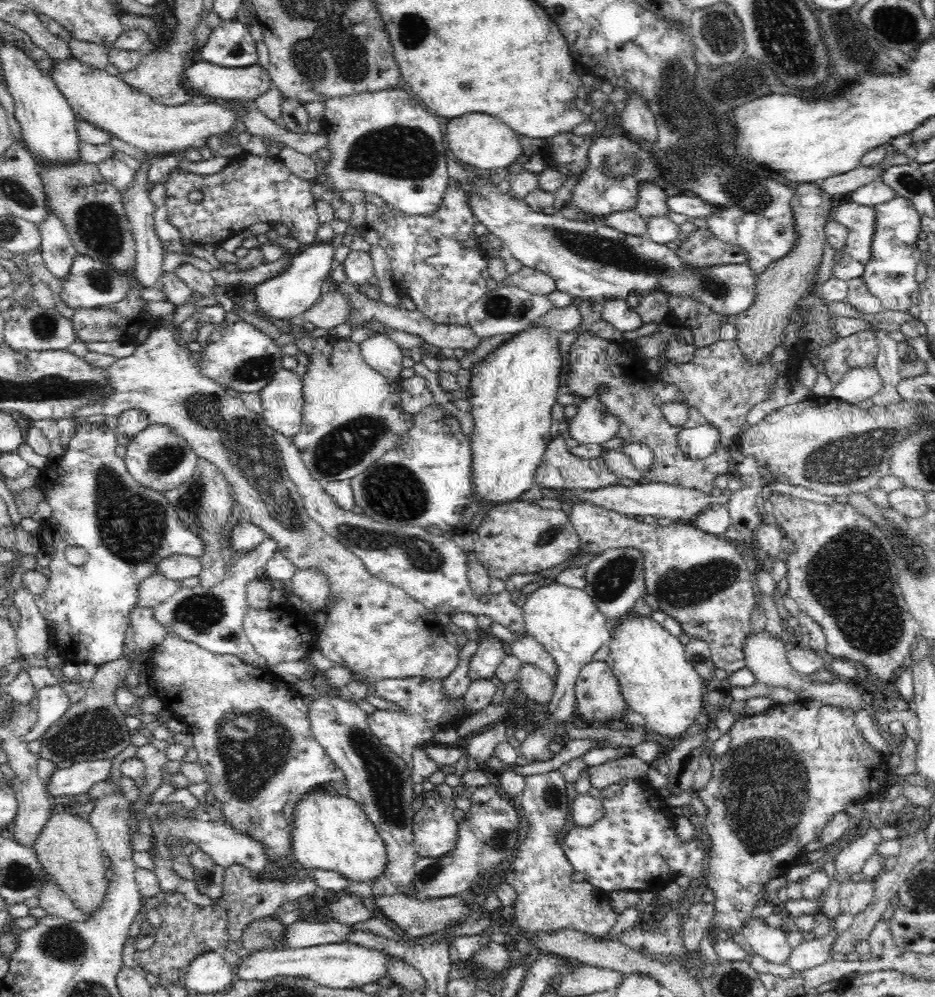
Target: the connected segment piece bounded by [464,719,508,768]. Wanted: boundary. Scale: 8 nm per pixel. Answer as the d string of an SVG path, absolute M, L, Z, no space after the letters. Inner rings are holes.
M505 719L505 723L504 720L495 723L494 728L489 727L489 730L486 728L473 733L464 751L474 766L484 768L486 760L495 756L496 746L507 738L507 725L508 720Z

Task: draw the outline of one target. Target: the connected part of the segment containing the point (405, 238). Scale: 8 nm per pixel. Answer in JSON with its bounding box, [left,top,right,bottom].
[364,179,497,325]

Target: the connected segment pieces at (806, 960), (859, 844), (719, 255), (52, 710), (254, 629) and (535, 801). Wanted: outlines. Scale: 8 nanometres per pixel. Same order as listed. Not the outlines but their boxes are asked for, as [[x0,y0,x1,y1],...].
[[786,920,838,971],[834,826,884,883],[674,227,747,267],[21,684,71,743],[243,602,319,668],[506,772,618,938]]

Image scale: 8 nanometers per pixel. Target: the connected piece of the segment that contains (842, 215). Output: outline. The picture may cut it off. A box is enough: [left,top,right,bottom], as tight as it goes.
[831,198,876,282]

